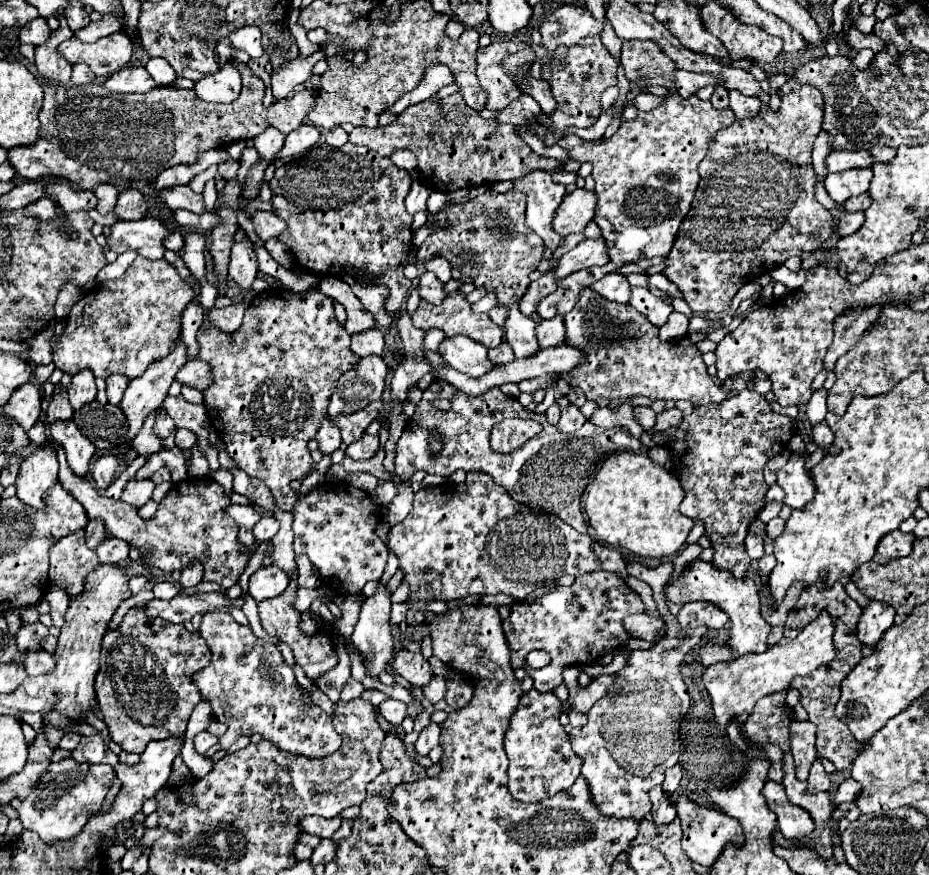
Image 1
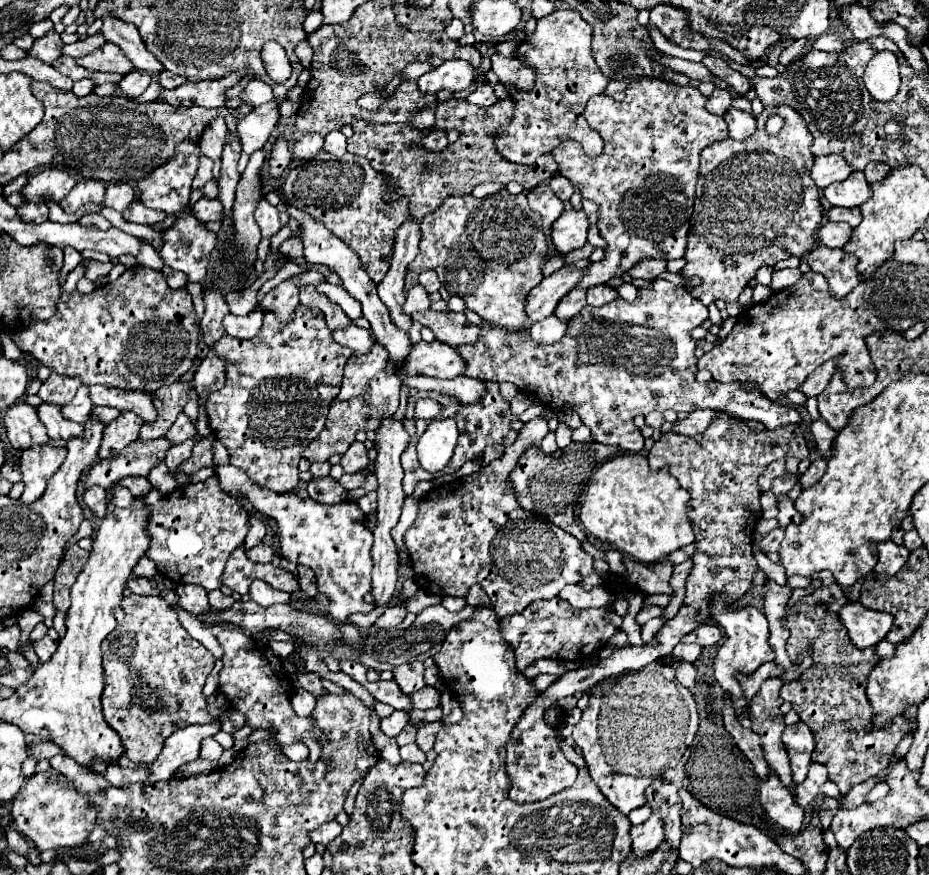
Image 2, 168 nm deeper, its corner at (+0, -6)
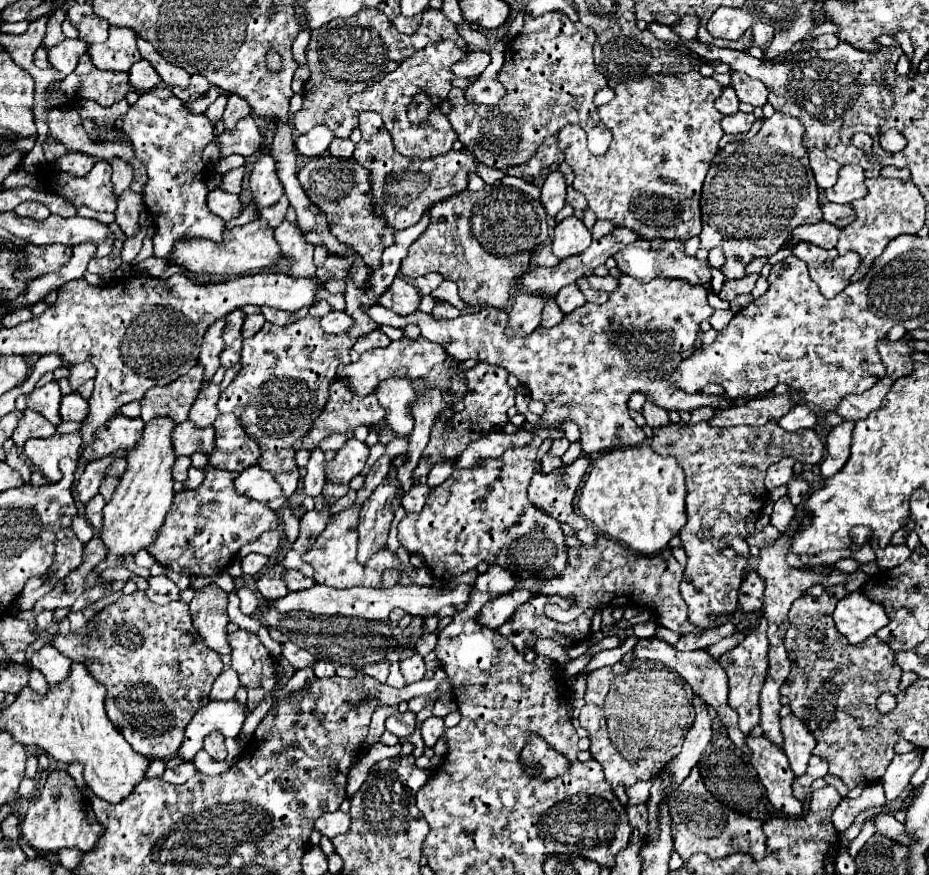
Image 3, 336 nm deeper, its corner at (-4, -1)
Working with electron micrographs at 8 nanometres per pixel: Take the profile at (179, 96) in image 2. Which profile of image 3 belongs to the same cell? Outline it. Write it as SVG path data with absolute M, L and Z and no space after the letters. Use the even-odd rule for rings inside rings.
M168 85L154 87L140 95L140 99L130 107L126 115L116 119L116 127L122 127L130 137L134 145L136 159L144 163L148 173L148 183L142 193L144 205L148 213L154 219L156 233L154 233L154 257L170 257L174 243L178 239L210 239L210 241L222 241L224 233L224 221L210 213L206 207L206 169L202 163L202 149L208 145L208 141L214 139L214 129L210 125L210 119L204 113L192 113L184 101L174 97L172 89Z

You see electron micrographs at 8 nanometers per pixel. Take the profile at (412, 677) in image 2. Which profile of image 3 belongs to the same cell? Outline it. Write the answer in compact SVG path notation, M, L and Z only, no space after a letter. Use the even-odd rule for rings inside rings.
M412 653L412 655L408 655L406 659L400 661L400 671L402 671L406 683L420 681L420 679L424 679L424 673L426 673L424 659L418 653Z

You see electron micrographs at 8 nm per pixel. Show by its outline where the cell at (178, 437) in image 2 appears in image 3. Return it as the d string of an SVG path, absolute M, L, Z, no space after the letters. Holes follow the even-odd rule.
M210 385L206 391L200 391L200 397L190 407L188 421L192 421L192 425L196 425L196 427L212 425L216 421L216 417L220 415L218 409L216 409L218 397L220 397L220 387L218 385Z

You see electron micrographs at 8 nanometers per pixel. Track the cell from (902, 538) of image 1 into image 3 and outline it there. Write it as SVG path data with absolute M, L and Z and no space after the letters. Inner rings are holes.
M886 545L884 549L882 547L876 547L876 563L880 569L892 569L900 563L904 563L908 557L910 557L910 549L906 545Z

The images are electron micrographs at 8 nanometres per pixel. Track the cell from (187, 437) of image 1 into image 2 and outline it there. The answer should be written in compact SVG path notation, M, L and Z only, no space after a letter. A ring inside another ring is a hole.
M186 440L182 444L176 444L168 450L164 464L168 466L168 470L176 470L176 474L180 472L180 462L186 462L188 456L192 456L192 448L194 448L194 440Z

